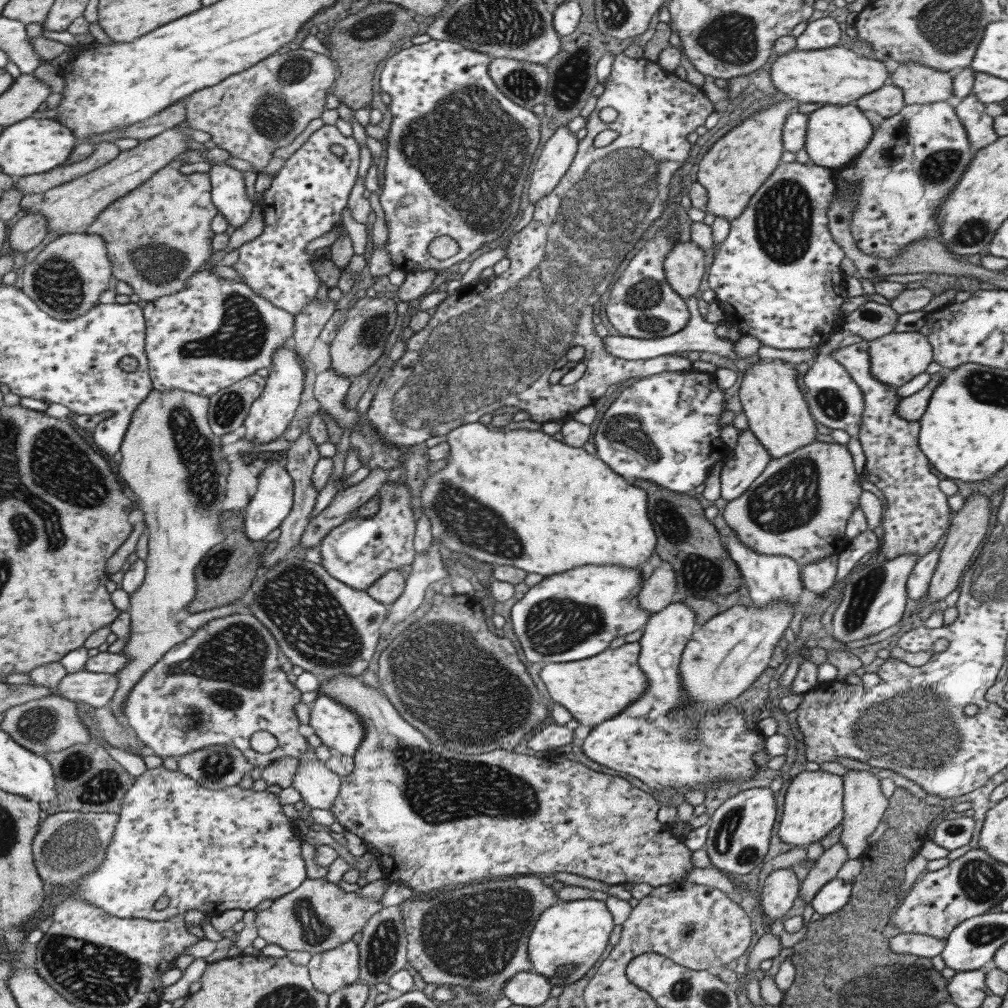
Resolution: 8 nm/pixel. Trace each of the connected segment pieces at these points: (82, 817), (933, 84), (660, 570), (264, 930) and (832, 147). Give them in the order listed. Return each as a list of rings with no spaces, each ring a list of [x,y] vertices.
[[[63,811],[48,814],[38,826],[31,841],[31,856],[35,870],[42,881],[52,886],[67,888],[99,866],[118,821],[115,813]]]
[[[919,62],[899,63],[890,73],[889,84],[901,90],[905,105],[946,101],[952,96],[949,75]]]
[[[661,561],[660,566],[653,569],[651,576],[643,582],[637,597],[638,607],[648,610],[649,615],[672,602],[676,597],[676,578],[671,565]]]
[[[306,877],[291,892],[254,909],[257,937],[285,952],[304,951],[311,956],[331,950],[351,941],[355,933],[363,930],[367,920],[382,910],[380,898],[388,886],[385,879],[380,878],[353,893],[343,891],[323,877]]]
[[[848,103],[843,105],[827,105],[815,109],[815,111],[807,114],[806,133],[804,149],[808,154],[812,164],[823,168],[839,168],[847,162],[850,162],[858,155],[872,137],[872,126],[870,125],[869,116],[862,113],[855,104]]]

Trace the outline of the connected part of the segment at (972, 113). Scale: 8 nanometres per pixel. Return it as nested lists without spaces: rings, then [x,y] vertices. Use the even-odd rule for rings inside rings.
[[[975,94],[965,96],[954,108],[954,113],[965,129],[973,152],[991,144],[998,136],[992,127],[992,118],[983,111],[983,103]]]

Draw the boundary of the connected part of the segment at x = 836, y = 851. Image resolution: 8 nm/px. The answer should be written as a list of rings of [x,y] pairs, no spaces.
[[[837,842],[824,849],[820,857],[813,862],[805,878],[800,882],[798,896],[807,904],[813,895],[830,880],[836,878],[836,872],[848,858],[844,846]]]

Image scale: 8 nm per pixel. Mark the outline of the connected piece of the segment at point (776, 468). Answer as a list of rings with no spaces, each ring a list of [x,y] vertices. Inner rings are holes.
[[[811,442],[801,446],[793,454],[770,460],[761,474],[738,498],[727,502],[723,520],[736,537],[754,552],[763,555],[783,555],[795,561],[800,568],[817,559],[837,555],[847,543],[844,530],[848,518],[859,505],[862,490],[855,484],[853,462],[845,445],[827,442]]]

